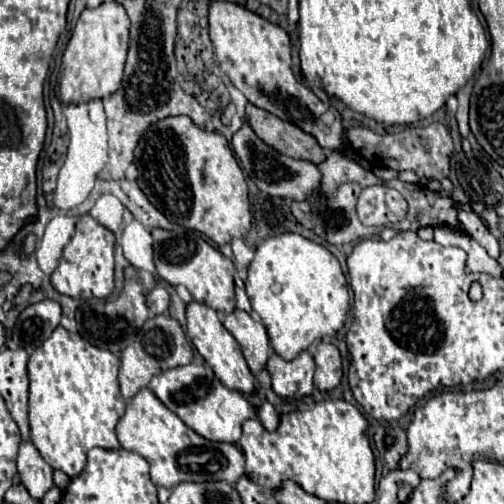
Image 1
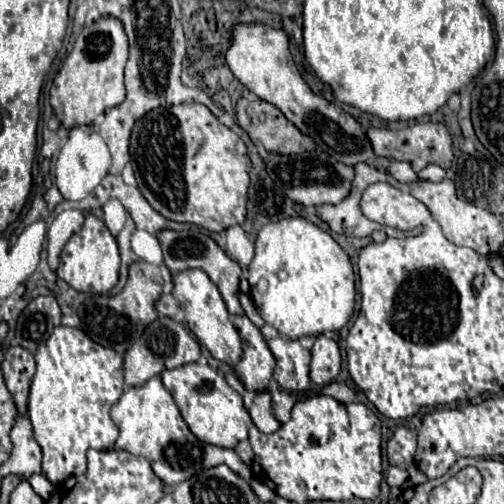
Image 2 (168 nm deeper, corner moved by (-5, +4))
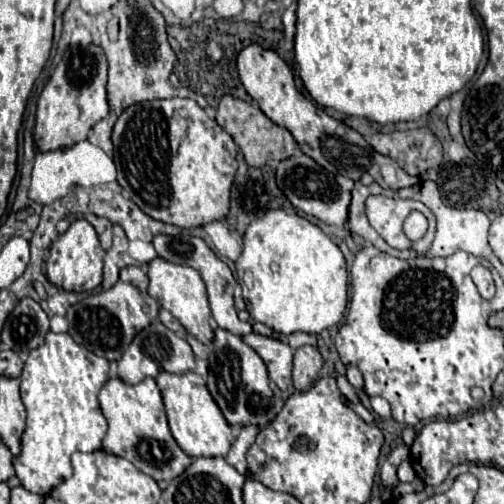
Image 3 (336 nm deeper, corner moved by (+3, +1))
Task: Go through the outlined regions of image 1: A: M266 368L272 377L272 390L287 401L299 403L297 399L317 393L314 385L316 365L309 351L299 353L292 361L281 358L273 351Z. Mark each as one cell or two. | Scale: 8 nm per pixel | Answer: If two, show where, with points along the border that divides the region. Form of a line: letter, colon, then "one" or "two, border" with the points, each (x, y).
A: one

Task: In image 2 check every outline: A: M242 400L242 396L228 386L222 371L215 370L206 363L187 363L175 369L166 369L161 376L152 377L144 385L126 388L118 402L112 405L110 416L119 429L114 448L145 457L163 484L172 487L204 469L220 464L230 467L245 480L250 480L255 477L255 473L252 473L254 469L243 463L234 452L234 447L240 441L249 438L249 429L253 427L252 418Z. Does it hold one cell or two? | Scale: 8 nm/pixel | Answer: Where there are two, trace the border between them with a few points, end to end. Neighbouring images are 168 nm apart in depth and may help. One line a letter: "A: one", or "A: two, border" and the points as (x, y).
A: two, border (161, 376), (161, 381), (172, 397), (187, 427), (203, 442), (233, 450)

